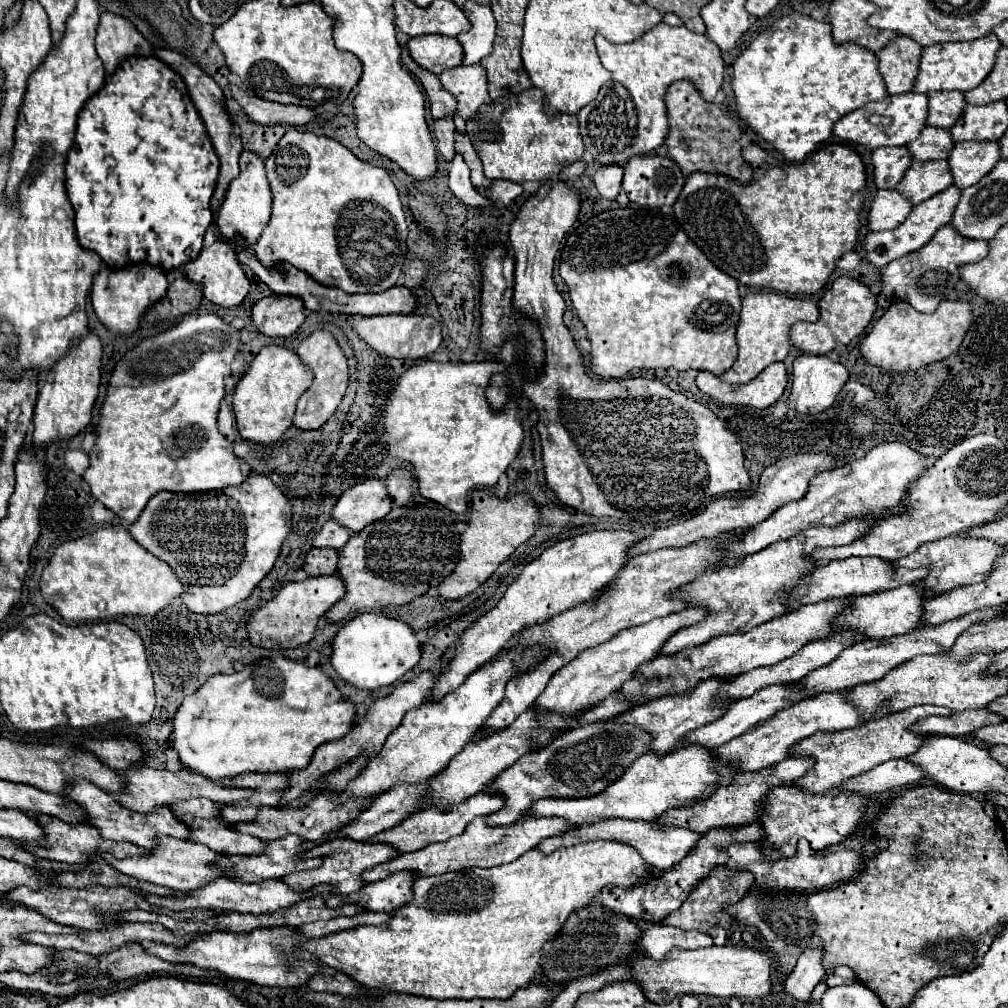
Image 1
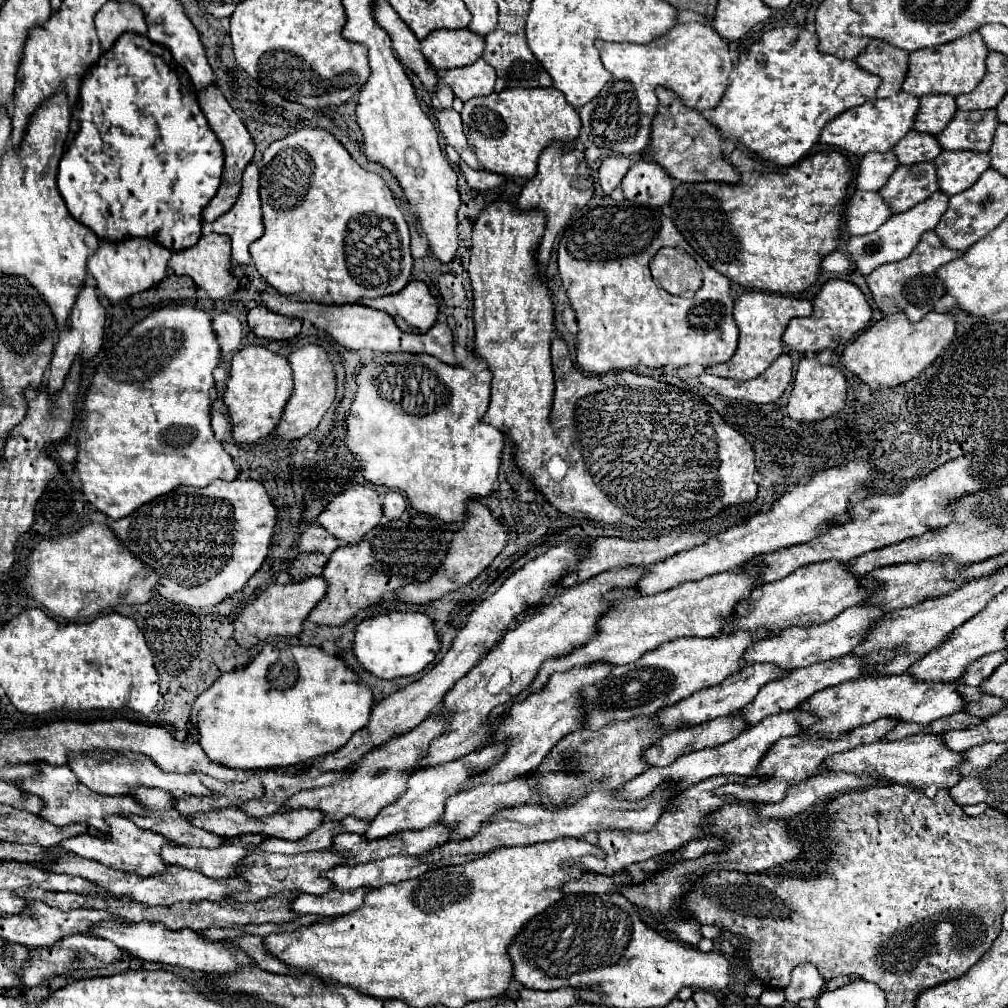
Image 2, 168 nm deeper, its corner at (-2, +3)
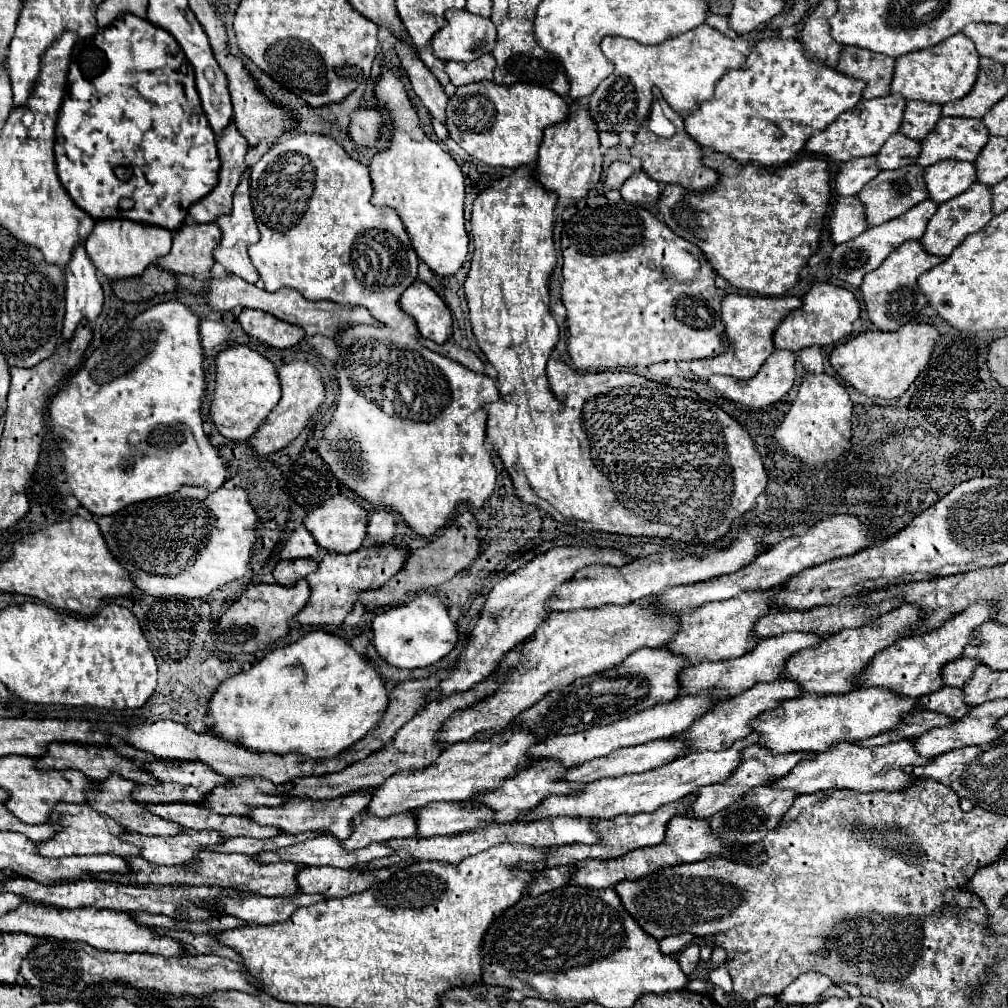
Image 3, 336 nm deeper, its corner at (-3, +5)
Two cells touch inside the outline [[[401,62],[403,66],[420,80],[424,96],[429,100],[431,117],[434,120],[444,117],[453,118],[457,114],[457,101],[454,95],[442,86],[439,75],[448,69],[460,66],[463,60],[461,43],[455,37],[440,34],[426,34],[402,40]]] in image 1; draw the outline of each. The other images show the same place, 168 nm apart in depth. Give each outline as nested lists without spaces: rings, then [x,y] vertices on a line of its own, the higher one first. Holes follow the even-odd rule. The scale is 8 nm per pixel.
[[[426,34],[406,38],[404,42],[414,62],[438,76],[462,64],[463,50],[455,37]]]
[[[404,40],[402,44],[401,62],[403,66],[420,80],[422,88],[424,88],[424,96],[429,100],[431,117],[434,120],[444,117],[453,118],[457,114],[457,101],[454,95],[442,86],[438,75],[427,71],[420,67],[419,63],[415,63],[410,57],[408,48],[405,46]]]

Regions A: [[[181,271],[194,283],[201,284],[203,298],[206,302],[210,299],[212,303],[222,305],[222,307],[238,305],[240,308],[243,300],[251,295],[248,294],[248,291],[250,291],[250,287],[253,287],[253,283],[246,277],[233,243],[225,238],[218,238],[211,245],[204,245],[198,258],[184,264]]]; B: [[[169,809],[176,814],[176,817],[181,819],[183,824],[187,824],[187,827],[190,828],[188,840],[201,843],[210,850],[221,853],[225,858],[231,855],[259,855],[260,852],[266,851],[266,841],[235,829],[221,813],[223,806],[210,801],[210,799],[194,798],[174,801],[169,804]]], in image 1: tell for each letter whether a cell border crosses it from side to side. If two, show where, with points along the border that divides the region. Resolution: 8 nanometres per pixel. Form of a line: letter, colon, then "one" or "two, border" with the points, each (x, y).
A: one
B: one

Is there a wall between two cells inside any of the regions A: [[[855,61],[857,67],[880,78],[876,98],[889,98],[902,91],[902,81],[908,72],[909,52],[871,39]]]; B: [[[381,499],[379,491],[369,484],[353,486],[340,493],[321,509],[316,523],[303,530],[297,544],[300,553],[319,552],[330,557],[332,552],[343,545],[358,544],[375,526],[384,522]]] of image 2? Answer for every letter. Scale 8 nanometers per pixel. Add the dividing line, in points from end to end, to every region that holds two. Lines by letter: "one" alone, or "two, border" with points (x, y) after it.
A: one
B: two, border (316, 523), (330, 534), (343, 544)

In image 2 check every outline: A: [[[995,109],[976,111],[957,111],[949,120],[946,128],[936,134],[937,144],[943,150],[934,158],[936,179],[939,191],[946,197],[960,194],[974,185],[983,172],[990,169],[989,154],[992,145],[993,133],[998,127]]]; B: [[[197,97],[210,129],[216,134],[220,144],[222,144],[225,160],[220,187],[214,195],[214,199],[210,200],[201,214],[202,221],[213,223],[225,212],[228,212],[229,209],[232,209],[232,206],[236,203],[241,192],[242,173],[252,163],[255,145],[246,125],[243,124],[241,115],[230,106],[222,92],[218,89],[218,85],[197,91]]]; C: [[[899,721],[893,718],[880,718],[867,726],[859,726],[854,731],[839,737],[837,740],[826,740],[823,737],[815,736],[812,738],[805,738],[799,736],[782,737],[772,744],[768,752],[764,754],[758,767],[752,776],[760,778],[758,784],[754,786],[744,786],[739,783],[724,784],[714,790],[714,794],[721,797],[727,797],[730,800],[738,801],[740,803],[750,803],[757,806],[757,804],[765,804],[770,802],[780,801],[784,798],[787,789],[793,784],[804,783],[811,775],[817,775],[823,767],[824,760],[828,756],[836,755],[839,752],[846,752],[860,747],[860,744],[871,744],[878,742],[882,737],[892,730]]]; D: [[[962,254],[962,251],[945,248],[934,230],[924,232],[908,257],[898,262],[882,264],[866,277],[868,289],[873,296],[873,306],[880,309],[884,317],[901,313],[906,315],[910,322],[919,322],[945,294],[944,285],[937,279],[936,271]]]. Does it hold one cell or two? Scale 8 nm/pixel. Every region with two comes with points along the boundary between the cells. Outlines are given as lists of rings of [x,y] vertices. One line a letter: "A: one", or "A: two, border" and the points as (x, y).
A: two, border (943, 150), (971, 150), (986, 153)
B: one
C: one
D: one

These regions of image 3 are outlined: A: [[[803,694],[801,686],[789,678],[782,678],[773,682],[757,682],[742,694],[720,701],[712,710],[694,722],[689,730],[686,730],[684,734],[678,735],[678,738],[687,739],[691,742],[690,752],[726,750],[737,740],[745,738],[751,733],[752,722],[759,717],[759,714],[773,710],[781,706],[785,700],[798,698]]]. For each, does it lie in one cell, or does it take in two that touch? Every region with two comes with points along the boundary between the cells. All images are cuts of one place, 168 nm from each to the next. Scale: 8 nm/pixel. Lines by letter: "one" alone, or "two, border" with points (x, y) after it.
A: one

